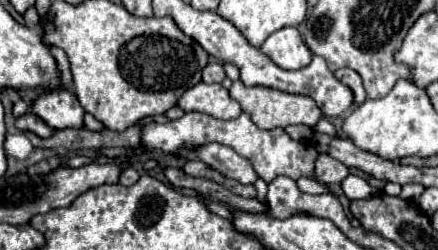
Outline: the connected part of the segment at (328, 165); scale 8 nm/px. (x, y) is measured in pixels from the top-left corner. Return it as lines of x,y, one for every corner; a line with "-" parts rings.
321,153
315,161
315,171
313,171
315,179
323,185
331,185
331,183
341,183
347,175
349,175
349,169
341,163
341,161
335,161
331,155
327,153

